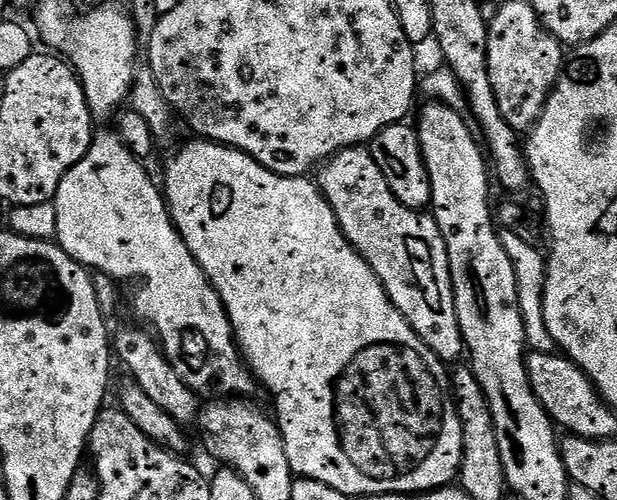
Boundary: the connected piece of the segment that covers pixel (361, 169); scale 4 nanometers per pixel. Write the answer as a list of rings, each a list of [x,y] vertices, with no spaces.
[[[367,147],[344,148],[329,158],[319,169],[318,187],[326,202],[334,210],[344,237],[351,242],[354,250],[374,270],[374,274],[382,282],[386,294],[391,298],[393,306],[404,315],[406,322],[434,350],[439,360],[452,366],[456,359],[465,355],[464,335],[458,326],[458,314],[454,306],[454,290],[450,262],[446,254],[446,242],[442,238],[442,230],[438,230],[438,222],[427,211],[407,208],[394,198],[394,190],[390,190],[390,182],[386,182],[382,170],[378,170],[378,162],[374,162],[371,151]]]

